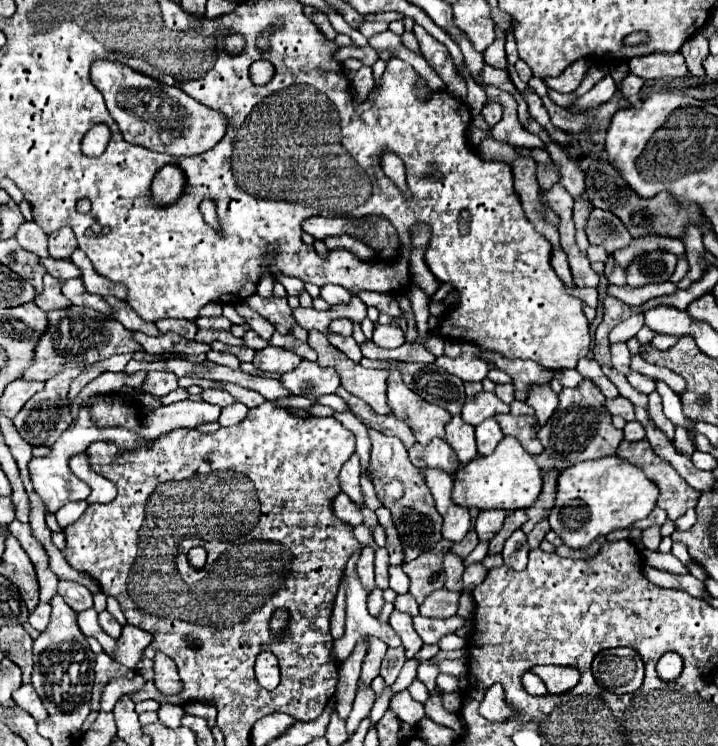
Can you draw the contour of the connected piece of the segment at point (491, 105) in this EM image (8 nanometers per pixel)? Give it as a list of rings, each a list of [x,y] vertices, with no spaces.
[[[487,102],[481,110],[481,116],[491,124],[495,126],[499,120],[501,120],[501,114],[503,114],[503,106],[497,104],[497,102]]]

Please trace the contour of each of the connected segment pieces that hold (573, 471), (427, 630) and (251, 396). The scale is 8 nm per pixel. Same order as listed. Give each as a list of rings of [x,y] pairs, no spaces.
[[[619,456],[569,466],[561,472],[557,486],[559,494],[555,508],[549,514],[549,524],[571,548],[585,548],[597,536],[633,526],[633,522],[643,520],[655,508],[659,498],[659,488],[643,474],[643,470]]]
[[[415,616],[413,618],[413,626],[417,630],[417,634],[421,636],[421,640],[425,644],[437,644],[441,636],[449,634],[449,632],[455,632],[459,626],[463,626],[463,618],[457,618],[457,616],[451,616],[451,618],[445,618],[445,620],[439,620],[439,618],[425,618],[425,616]]]
[[[223,384],[239,402],[243,402],[247,408],[255,408],[262,404],[265,399],[253,390],[247,390],[247,388],[239,388],[239,386],[233,386],[233,384]]]

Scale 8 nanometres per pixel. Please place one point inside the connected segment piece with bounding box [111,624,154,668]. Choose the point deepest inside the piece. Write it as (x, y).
(130, 646)

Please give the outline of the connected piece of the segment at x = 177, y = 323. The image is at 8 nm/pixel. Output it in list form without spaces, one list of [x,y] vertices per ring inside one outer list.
[[[161,320],[157,322],[157,328],[161,332],[175,332],[187,340],[193,340],[197,334],[197,324],[191,320]]]

